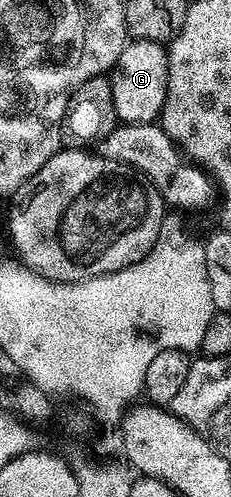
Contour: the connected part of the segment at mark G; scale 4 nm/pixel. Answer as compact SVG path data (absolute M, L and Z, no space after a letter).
M131 39L108 75L112 86L112 102L119 121L124 124L153 124L162 115L168 90L167 49L151 40Z

